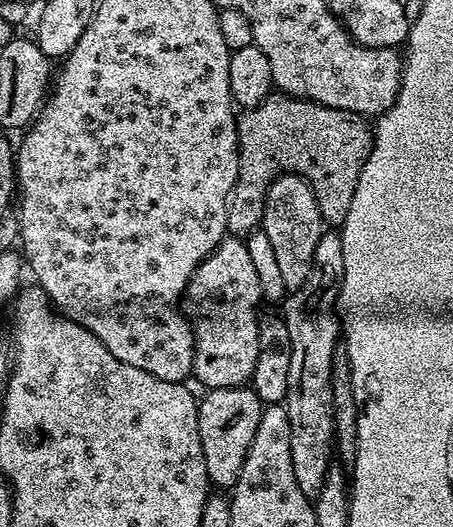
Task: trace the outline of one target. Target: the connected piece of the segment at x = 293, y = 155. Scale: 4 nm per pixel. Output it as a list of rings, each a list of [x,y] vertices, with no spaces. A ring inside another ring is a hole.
[[[273,93],[267,95],[262,102],[256,107],[247,108],[236,120],[236,132],[238,133],[238,177],[236,184],[232,190],[232,196],[228,199],[228,235],[232,237],[247,237],[257,230],[264,221],[264,198],[268,192],[268,186],[274,182],[282,173],[289,175],[301,175],[307,179],[308,184],[312,187],[312,191],[316,194],[316,199],[320,203],[320,212],[324,218],[325,224],[329,228],[339,229],[344,226],[346,221],[346,213],[350,213],[350,201],[354,201],[354,189],[358,185],[358,177],[362,173],[362,169],[366,165],[366,161],[372,152],[374,142],[374,131],[370,126],[369,120],[363,115],[354,113],[353,111],[343,111],[342,109],[330,109],[326,105],[318,105],[312,103],[309,99],[295,99],[293,95],[283,93]]]

